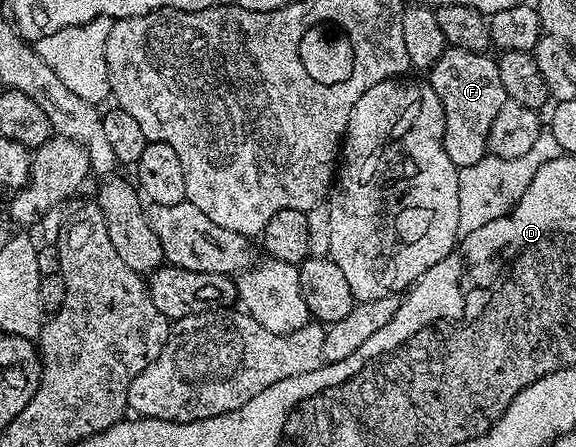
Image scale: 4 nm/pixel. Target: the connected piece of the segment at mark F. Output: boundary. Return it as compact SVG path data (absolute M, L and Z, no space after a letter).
M450 47L429 71L429 81L445 116L443 147L449 160L457 167L477 164L488 157L487 141L497 112L508 102L505 84L501 84L498 61L487 54L469 52L465 48Z

